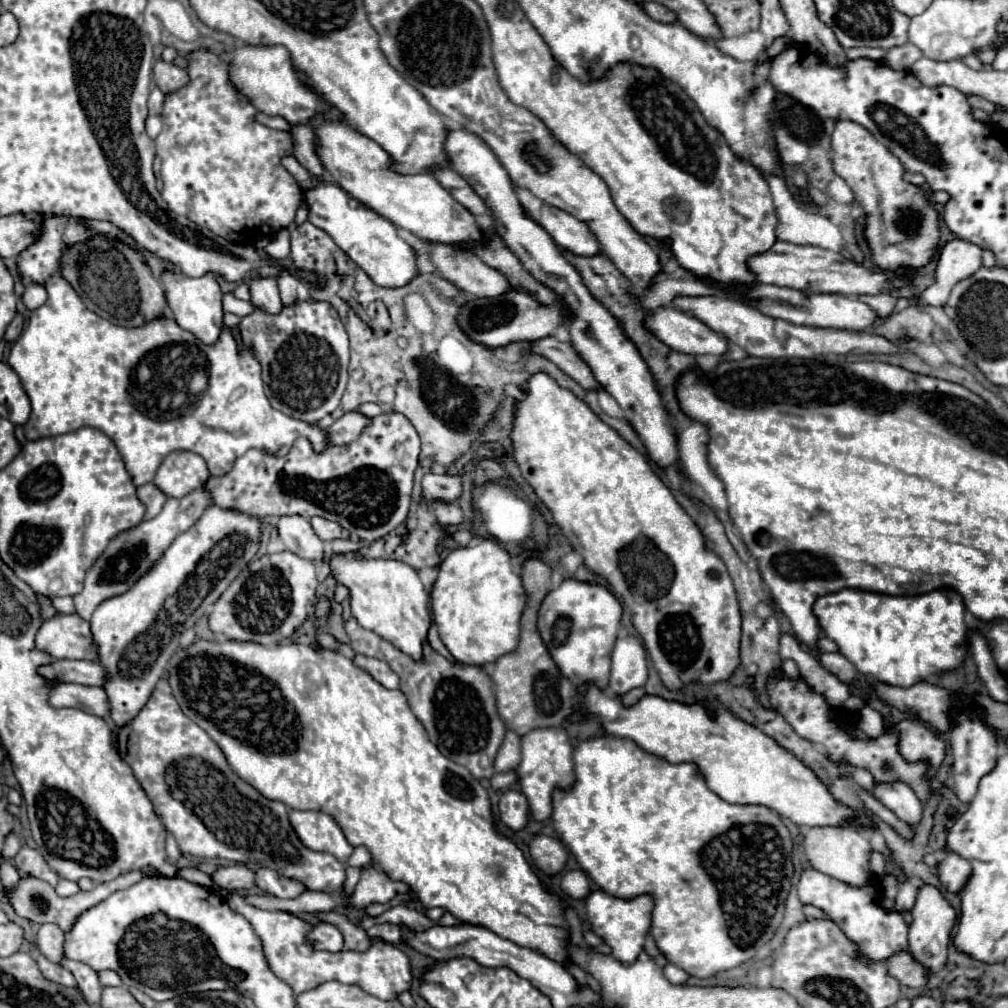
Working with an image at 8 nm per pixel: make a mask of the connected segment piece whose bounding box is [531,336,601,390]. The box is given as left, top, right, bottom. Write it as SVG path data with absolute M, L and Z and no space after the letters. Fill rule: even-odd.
M545 336L531 342L531 352L551 360L557 368L561 368L567 376L571 376L575 382L579 382L587 390L601 388L599 382L593 378L593 372L589 370L589 366L579 358L579 354L573 350L569 342L559 342L553 336Z

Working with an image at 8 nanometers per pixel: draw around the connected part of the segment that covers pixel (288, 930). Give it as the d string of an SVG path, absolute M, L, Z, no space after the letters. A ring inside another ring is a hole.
M229 894L227 896L227 904L233 912L241 914L251 926L253 932L257 934L257 938L263 944L263 954L267 958L267 966L269 970L281 978L283 982L287 982L295 996L317 988L323 982L329 980L337 980L343 984L355 984L359 988L363 988L367 994L373 994L381 1000L393 1000L397 998L401 992L407 992L411 988L413 976L411 976L411 960L405 952L401 952L397 946L375 940L373 946L365 952L365 954L357 954L357 952L319 952L313 950L305 944L305 934L309 934L311 924L295 918L293 914L287 912L267 912L255 906L249 906L241 894Z

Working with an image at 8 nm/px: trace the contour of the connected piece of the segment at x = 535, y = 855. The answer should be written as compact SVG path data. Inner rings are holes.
M545 834L533 836L533 840L529 842L529 854L535 866L549 876L559 874L567 860L567 850L563 848L563 844L557 838Z

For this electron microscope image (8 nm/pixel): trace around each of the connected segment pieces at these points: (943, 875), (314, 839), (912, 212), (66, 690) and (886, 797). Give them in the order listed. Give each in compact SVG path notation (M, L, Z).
M949 852L947 858L937 864L939 880L949 892L961 892L961 888L969 878L969 870L971 870L969 862L953 852Z
M291 810L289 820L307 848L333 854L339 862L347 862L347 858L351 856L353 846L347 842L341 828L331 816L313 810Z
M849 120L835 124L831 154L835 174L851 186L855 202L863 208L863 236L871 250L871 260L885 272L897 272L901 268L921 270L927 266L941 240L939 212L921 186L905 182L905 168L899 158L893 156L885 144L877 142L869 130Z
M51 682L49 684L49 704L53 708L79 708L99 718L109 716L109 702L105 690L101 686L81 686L81 684L65 684Z
M893 782L893 784L875 784L875 798L883 802L891 812L895 812L903 822L909 826L915 826L921 822L923 816L923 804L915 796L915 792L905 786L903 782Z

